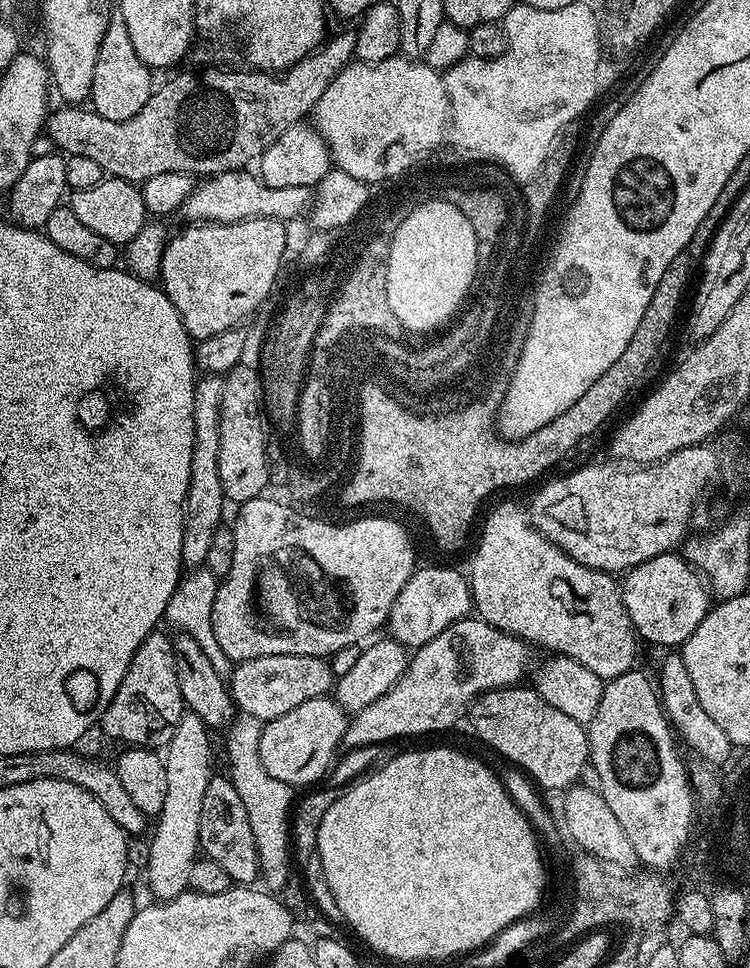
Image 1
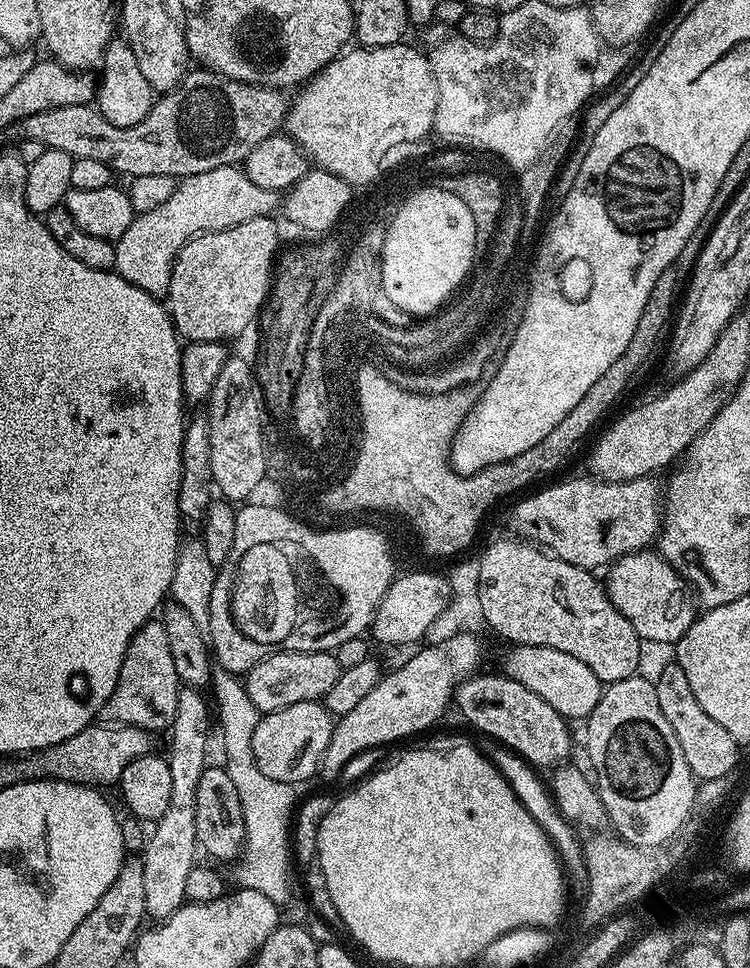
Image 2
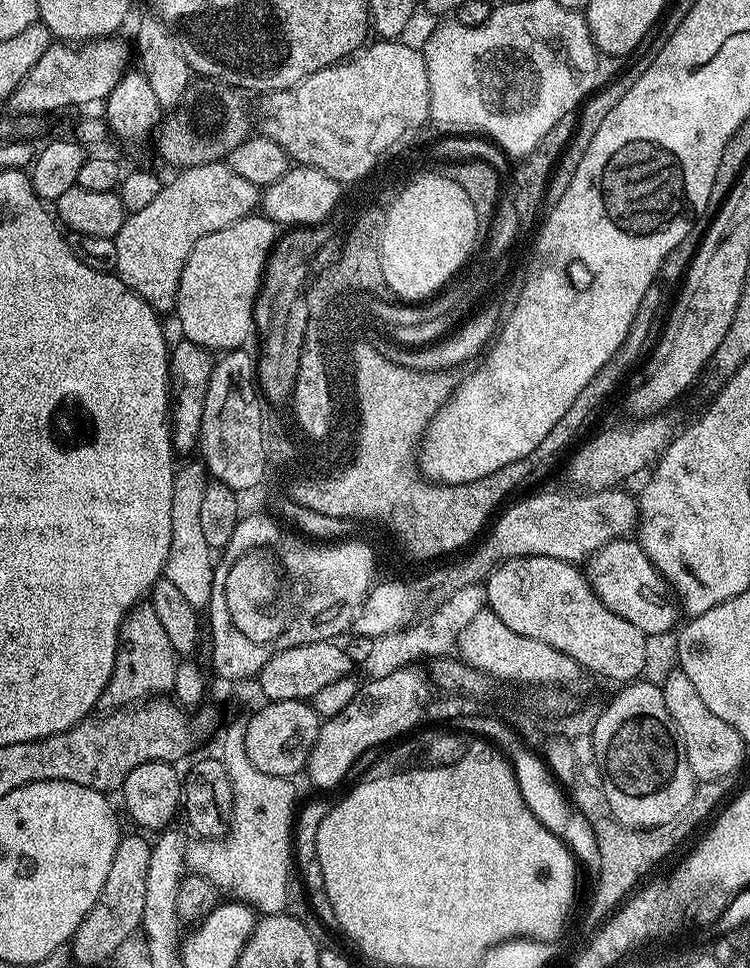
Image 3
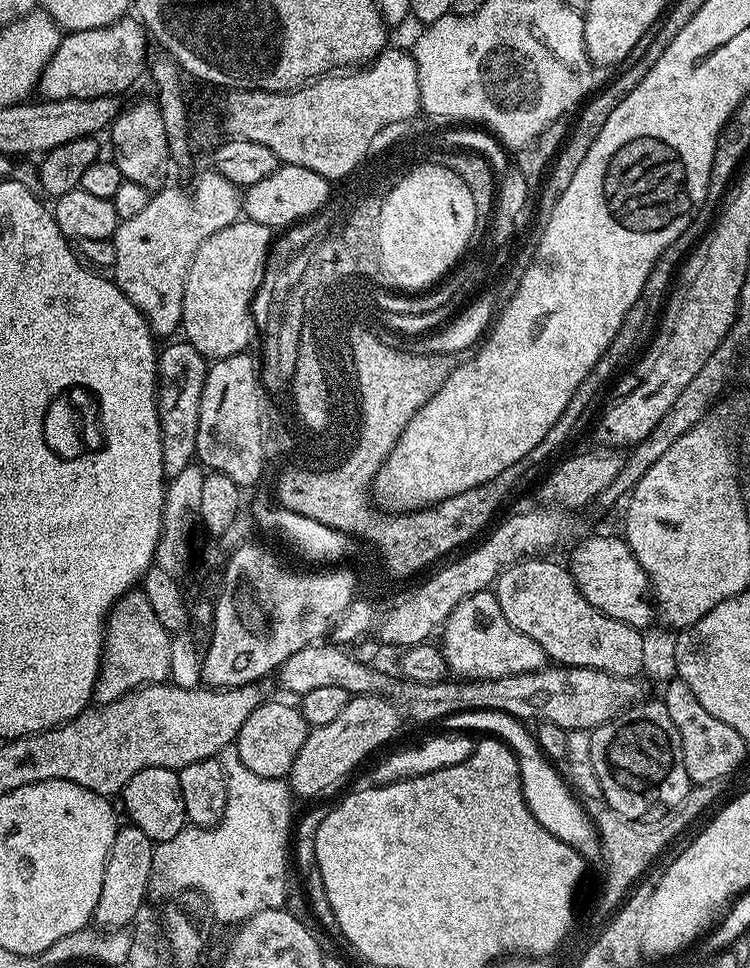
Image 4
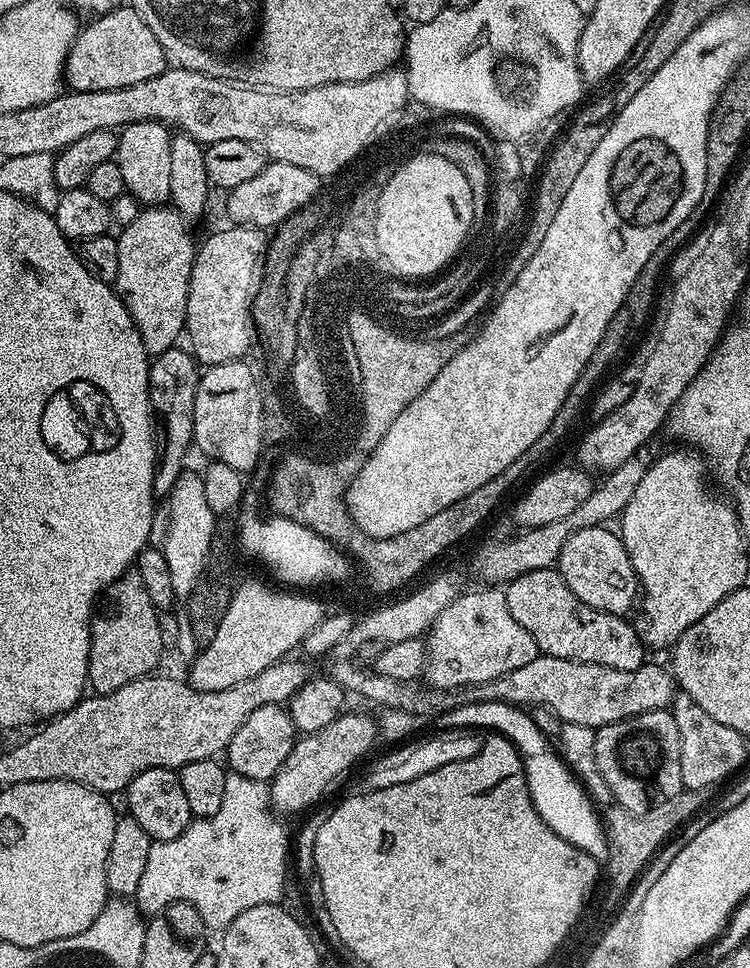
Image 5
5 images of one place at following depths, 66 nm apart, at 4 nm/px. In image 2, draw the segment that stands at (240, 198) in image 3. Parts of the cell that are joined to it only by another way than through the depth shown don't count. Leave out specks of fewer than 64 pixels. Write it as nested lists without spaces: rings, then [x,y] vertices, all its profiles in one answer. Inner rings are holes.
[[[218,166],[208,173],[185,176],[177,183],[174,194],[162,202],[162,206],[137,214],[126,229],[126,234],[115,240],[114,271],[126,278],[126,282],[146,290],[150,295],[163,297],[170,286],[176,256],[188,240],[193,240],[202,232],[217,232],[259,216],[272,216],[281,204],[281,193],[250,182],[247,174],[236,166]]]

